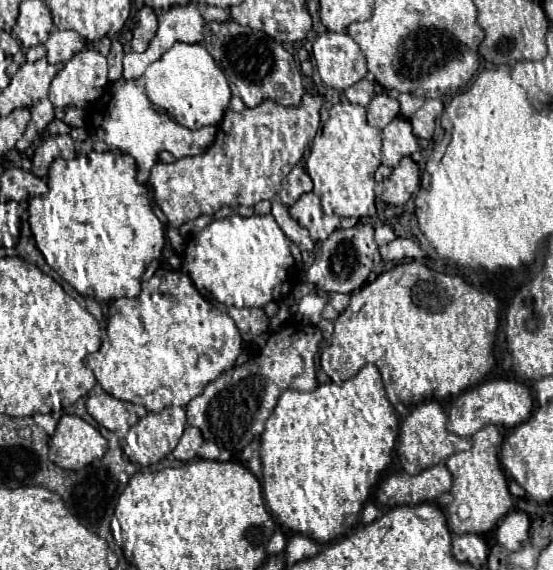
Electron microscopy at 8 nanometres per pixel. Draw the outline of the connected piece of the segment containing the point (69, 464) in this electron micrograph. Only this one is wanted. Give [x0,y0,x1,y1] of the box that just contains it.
[50,414,108,470]

